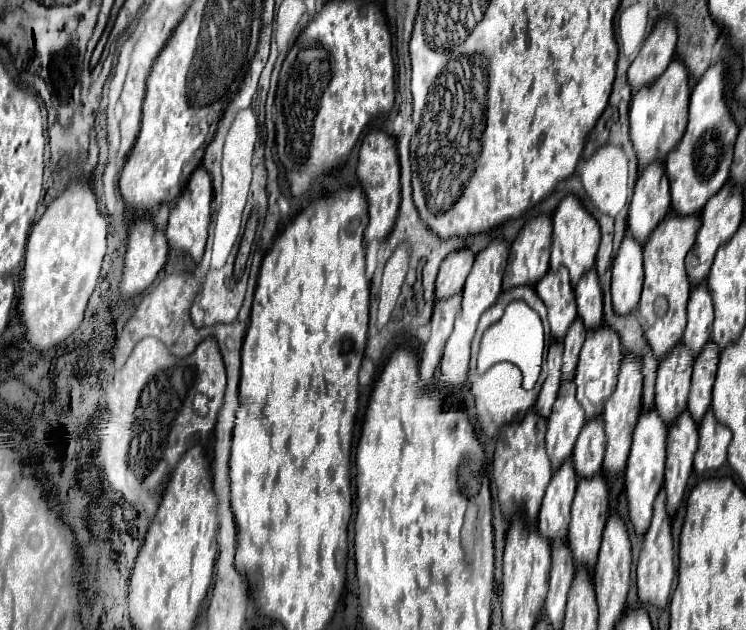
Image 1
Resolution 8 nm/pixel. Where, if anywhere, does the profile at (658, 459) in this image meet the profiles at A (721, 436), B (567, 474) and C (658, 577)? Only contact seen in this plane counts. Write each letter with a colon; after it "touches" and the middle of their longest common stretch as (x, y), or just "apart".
A: apart
B: apart
C: touches (651, 512)

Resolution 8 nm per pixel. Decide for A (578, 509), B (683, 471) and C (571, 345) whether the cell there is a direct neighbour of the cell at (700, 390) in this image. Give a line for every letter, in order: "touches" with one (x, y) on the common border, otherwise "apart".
A: apart
B: touches (691, 416)
C: apart

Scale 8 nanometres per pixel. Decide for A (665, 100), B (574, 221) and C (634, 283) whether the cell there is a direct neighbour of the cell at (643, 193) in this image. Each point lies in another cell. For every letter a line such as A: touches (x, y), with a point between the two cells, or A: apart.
A: touches (651, 162)
B: apart
C: touches (634, 238)

